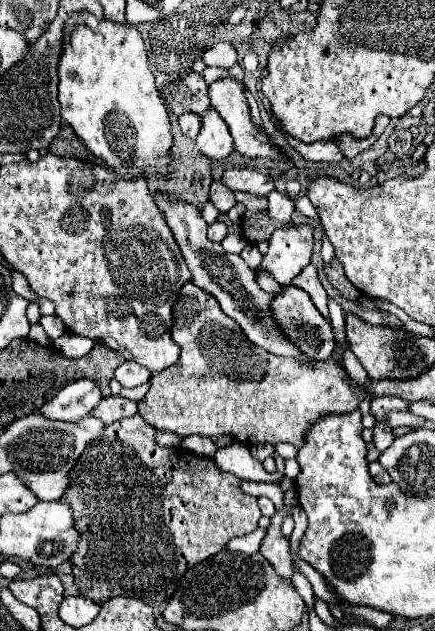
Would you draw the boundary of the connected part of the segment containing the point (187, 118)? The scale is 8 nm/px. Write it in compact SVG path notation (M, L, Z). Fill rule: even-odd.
M183 113L183 115L179 117L179 127L181 127L181 131L183 131L187 137L191 137L191 139L197 137L199 125L201 125L201 117L195 115L195 113Z

